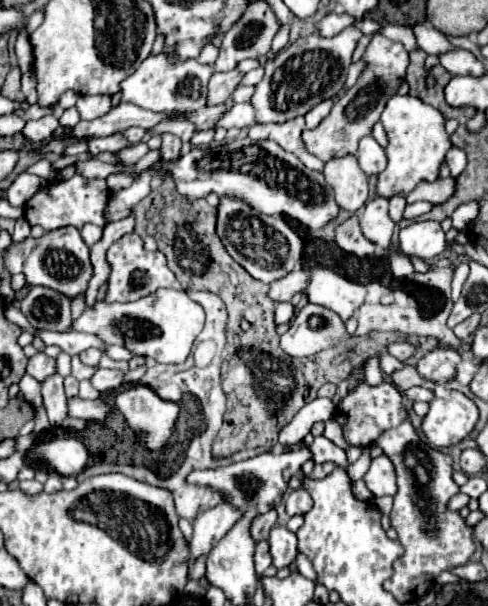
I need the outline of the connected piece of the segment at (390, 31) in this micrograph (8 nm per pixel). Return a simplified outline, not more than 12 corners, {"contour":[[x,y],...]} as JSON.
{"contour":[[382,24],[380,34],[400,42],[408,52],[418,50],[412,28]]}

